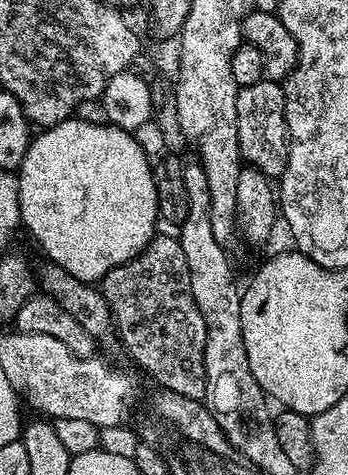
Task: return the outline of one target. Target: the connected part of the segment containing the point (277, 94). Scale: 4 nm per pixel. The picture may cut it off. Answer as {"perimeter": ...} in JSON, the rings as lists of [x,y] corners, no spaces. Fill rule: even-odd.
{"perimeter":[[[263,81],[256,85],[240,87],[236,97],[236,121],[238,122],[238,148],[243,160],[260,173],[264,173],[267,179],[281,180],[290,148],[290,139],[286,135],[286,92],[283,84],[278,81]]]}

